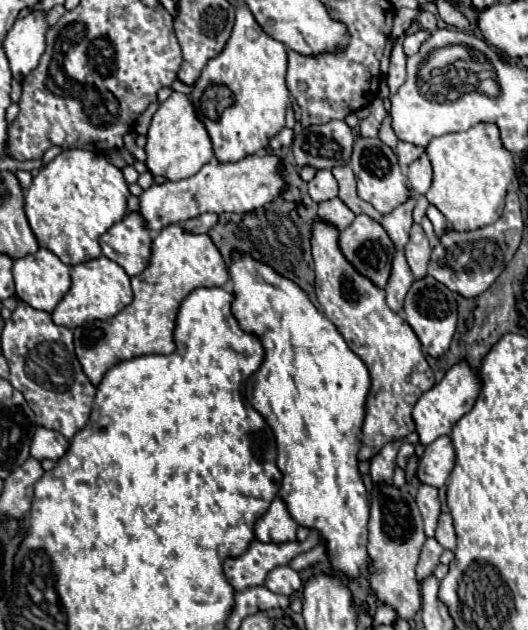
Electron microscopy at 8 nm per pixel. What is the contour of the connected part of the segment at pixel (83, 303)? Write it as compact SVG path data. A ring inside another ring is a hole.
M101 256L83 264L77 264L71 268L71 288L63 296L63 300L55 306L53 310L53 320L55 324L67 326L67 328L77 328L85 322L93 320L109 320L117 312L121 312L125 306L129 306L133 300L133 290L129 284L127 272L113 260Z

